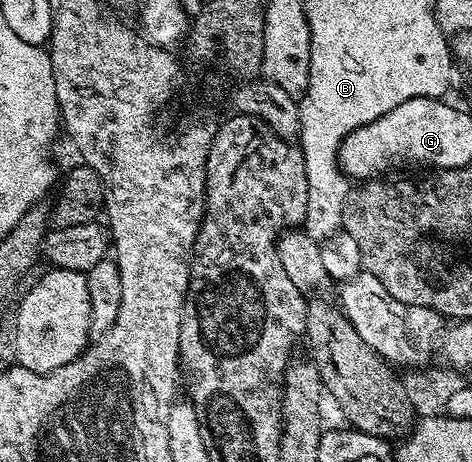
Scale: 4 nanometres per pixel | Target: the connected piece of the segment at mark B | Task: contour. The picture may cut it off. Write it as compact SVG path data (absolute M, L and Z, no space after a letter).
M313 26L309 46L309 86L299 100L301 126L297 143L305 158L305 178L309 178L309 202L305 202L305 218L301 228L320 242L328 240L342 229L343 207L353 187L352 181L339 167L339 147L343 139L353 130L389 114L389 110L401 106L401 102L409 102L409 98L442 97L443 91L451 84L451 64L453 65L452 45L441 42L440 34L435 32L435 48L427 48L425 44L415 40L385 40L377 38L377 34L367 32L363 32L363 38L333 34L337 34L333 32L333 26Z

